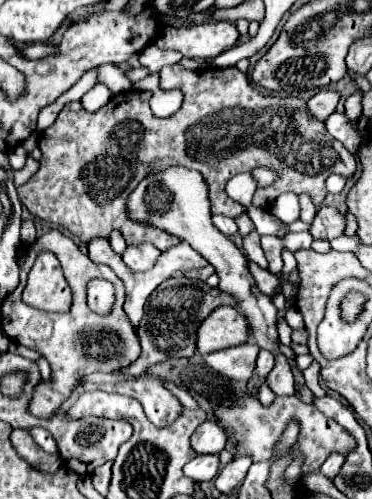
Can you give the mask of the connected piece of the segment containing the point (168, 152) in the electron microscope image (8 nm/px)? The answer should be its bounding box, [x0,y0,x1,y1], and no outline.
[18,64,356,252]

